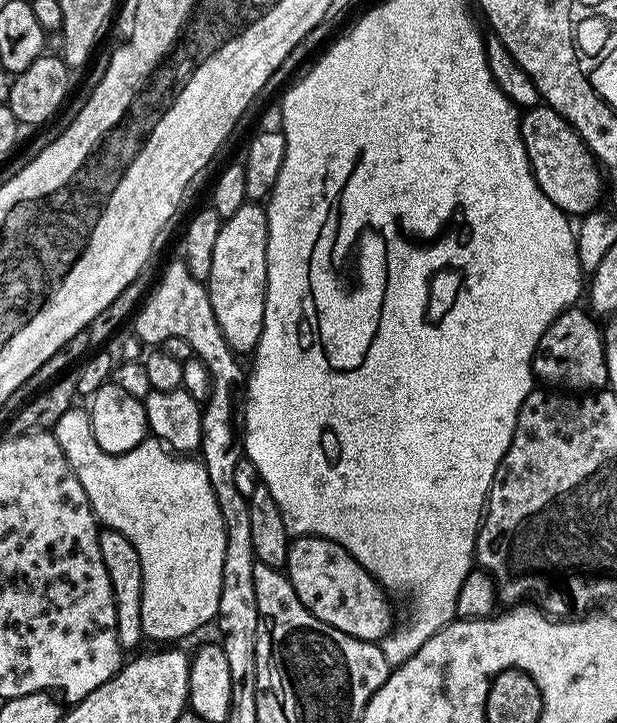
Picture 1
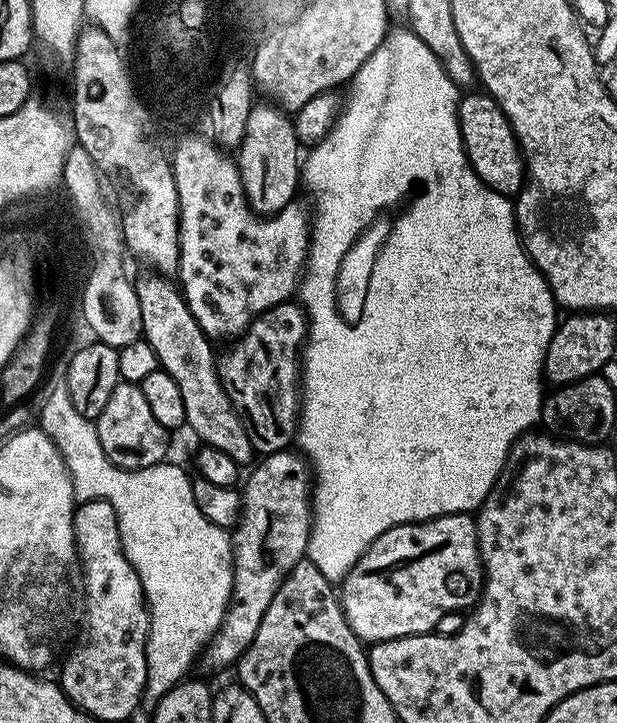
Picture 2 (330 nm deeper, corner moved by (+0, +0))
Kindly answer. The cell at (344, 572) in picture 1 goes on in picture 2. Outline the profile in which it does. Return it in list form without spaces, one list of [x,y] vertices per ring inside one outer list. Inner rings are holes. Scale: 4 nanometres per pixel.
[[[466,512],[436,516],[433,520],[417,520],[414,524],[399,524],[386,530],[360,555],[338,588],[340,606],[350,630],[369,645],[431,633],[443,616],[471,609],[482,593],[484,563],[480,557],[476,522]]]

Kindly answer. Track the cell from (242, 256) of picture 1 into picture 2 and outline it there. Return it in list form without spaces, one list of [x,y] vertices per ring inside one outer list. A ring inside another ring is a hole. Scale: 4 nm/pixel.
[[[272,102],[257,103],[250,110],[250,118],[246,118],[246,134],[242,138],[238,149],[238,163],[244,193],[252,211],[258,216],[274,216],[281,212],[287,204],[297,199],[296,187],[302,184],[302,145],[296,137],[296,125],[293,117],[283,108]]]

